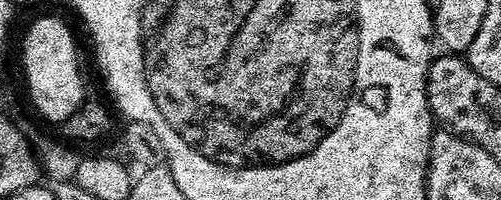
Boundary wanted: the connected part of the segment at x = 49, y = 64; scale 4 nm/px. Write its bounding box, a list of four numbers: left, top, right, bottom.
[21,17,86,123]

